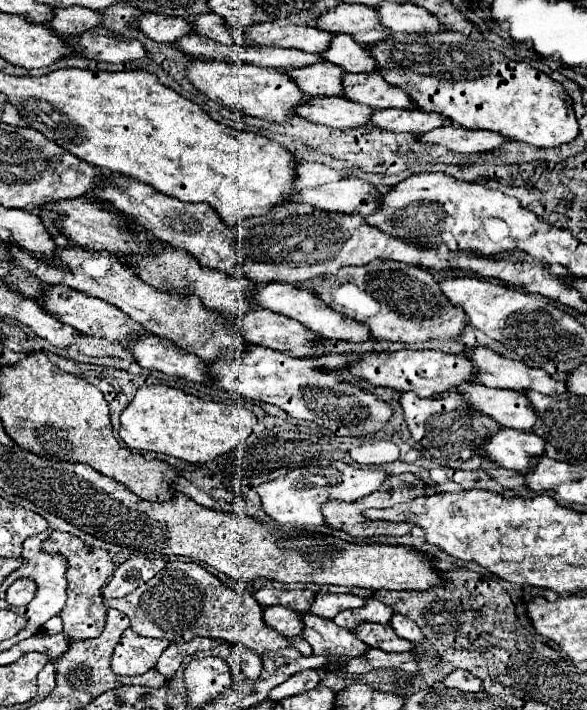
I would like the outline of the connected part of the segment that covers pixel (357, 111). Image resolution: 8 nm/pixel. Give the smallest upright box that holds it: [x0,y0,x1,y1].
[296,96,370,128]

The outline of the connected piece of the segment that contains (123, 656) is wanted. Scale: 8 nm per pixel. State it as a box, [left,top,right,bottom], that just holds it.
[112,628,170,676]

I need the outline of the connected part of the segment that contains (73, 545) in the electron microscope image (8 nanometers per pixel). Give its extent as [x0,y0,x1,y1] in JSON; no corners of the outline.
[44,532,114,642]

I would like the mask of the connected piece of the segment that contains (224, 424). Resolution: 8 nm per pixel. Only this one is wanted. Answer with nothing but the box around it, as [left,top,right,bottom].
[120,384,256,464]

